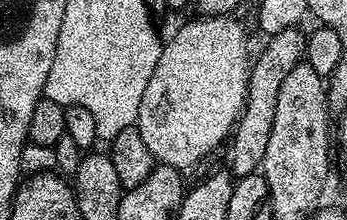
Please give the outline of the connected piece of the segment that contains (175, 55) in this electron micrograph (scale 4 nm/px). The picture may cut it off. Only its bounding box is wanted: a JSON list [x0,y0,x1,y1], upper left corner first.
[136,16,252,172]

